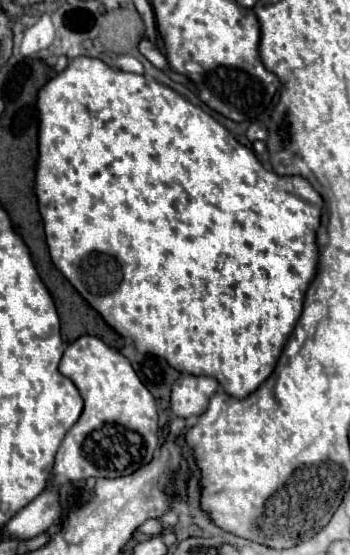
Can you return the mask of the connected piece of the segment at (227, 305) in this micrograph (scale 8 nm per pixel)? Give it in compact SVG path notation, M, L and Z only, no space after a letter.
M77 57L69 63L69 67L53 77L41 91L39 91L39 163L37 163L37 177L35 177L35 193L37 193L37 201L39 201L39 211L45 223L45 237L47 237L47 245L49 245L49 253L51 259L55 263L55 267L69 279L69 283L89 301L89 305L93 309L97 309L101 313L101 317L107 321L107 325L111 325L121 337L123 333L127 333L137 351L141 353L151 353L157 355L161 359L165 359L173 369L181 371L181 373L189 373L189 375L209 375L215 377L221 387L225 389L225 393L229 393L235 399L245 399L249 393L253 393L275 369L275 363L281 355L281 349L289 337L289 333L293 331L299 315L301 315L301 305L303 305L303 297L305 297L305 289L309 287L309 283L313 281L313 277L317 275L317 257L319 257L319 249L317 249L317 225L321 223L321 209L323 209L323 201L321 195L309 185L309 181L305 181L303 177L281 177L275 171L267 171L259 159L255 157L255 153L241 145L237 139L233 139L233 135L221 123L217 123L209 113L201 111L201 107L193 105L191 101L187 101L185 97L181 97L177 91L153 81L153 79L145 79L143 75L135 75L135 73L125 73L119 69L111 69L109 65L105 65L101 59L89 59L89 57Z

